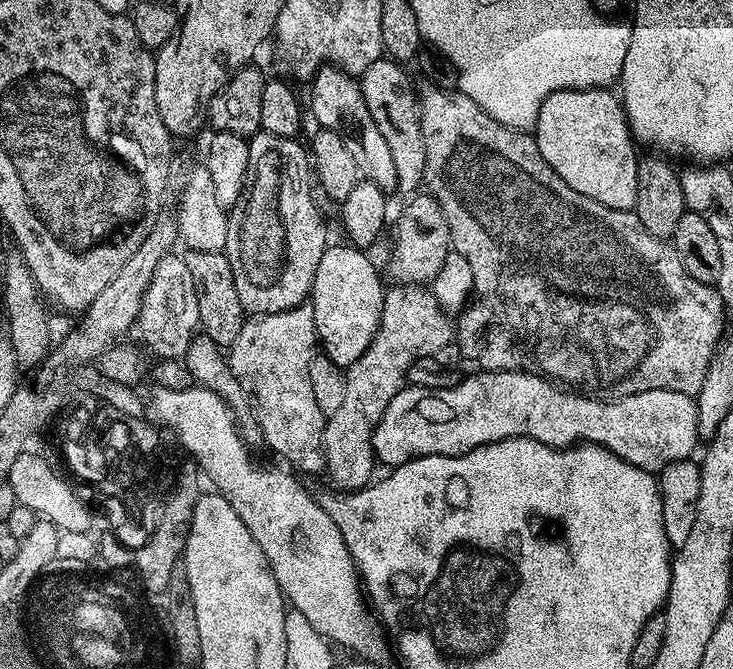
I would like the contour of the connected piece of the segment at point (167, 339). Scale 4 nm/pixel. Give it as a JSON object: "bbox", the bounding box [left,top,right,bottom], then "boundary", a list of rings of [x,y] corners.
{"bbox":[138,255,201,360],"boundary":[[[166,255],[162,262],[158,262],[158,270],[144,294],[144,304],[140,308],[138,321],[138,332],[140,328],[141,338],[148,343],[147,351],[157,352],[157,357],[165,360],[180,360],[184,357],[201,331],[194,278],[190,278],[190,266],[186,266],[184,256],[176,255]]]}

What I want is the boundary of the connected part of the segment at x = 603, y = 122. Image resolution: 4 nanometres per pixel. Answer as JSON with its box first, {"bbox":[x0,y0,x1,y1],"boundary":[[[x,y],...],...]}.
{"bbox":[534,88,638,212],"boundary":[[[591,88],[551,92],[538,110],[534,139],[550,170],[554,170],[566,186],[578,190],[578,194],[586,194],[586,198],[594,198],[594,202],[602,202],[602,206],[627,212],[635,209],[638,198],[638,148],[628,126],[628,115],[624,113],[623,103],[615,91]]]}

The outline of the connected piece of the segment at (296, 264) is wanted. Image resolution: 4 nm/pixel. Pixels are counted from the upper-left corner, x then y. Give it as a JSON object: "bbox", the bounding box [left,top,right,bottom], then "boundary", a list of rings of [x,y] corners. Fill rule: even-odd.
{"bbox":[223,131,329,316],"boundary":[[[259,131],[248,140],[250,146],[250,166],[244,175],[244,189],[240,195],[240,201],[230,210],[228,217],[228,229],[226,230],[226,246],[223,254],[230,262],[230,270],[234,270],[234,286],[238,289],[238,302],[242,302],[245,313],[252,316],[265,316],[266,314],[278,314],[282,310],[297,308],[299,304],[309,299],[314,274],[318,270],[318,262],[322,262],[324,249],[329,247],[328,232],[324,229],[324,220],[320,217],[320,210],[316,206],[316,200],[312,197],[312,180],[314,184],[314,172],[310,167],[310,156],[300,145],[301,141],[296,138],[282,138],[278,134],[270,134],[266,131]]]}

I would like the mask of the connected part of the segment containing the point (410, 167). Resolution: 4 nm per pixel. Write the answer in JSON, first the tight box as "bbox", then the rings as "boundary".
{"bbox":[358,58,425,194],"boundary":[[[381,58],[378,62],[366,66],[366,70],[358,77],[358,83],[362,90],[362,98],[366,102],[366,110],[370,110],[374,126],[378,126],[382,138],[386,138],[390,155],[394,157],[396,188],[412,194],[424,183],[425,154],[420,133],[418,92],[414,84],[412,88],[407,74],[400,68],[403,67],[397,61]]]}

